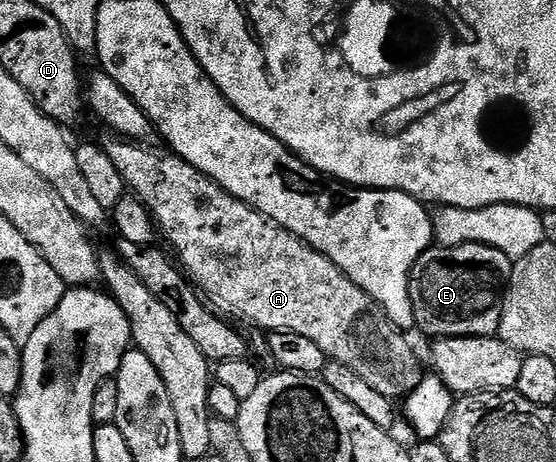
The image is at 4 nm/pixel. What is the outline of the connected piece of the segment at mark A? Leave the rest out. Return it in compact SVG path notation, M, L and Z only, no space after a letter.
M107 136L107 139L102 139L101 145L109 160L113 160L117 172L121 172L124 187L143 201L162 237L164 234L179 253L178 261L190 281L208 299L211 297L224 315L240 314L266 332L297 332L297 336L313 340L313 344L317 344L330 361L353 368L357 376L364 378L386 398L403 400L417 388L425 376L425 370L419 367L419 358L407 339L408 335L399 330L397 324L393 324L393 320L389 320L389 316L385 316L382 308L375 303L373 296L357 288L357 284L353 284L353 280L349 280L349 276L345 276L345 272L341 272L329 256L317 252L293 232L276 226L261 211L246 206L241 199L234 198L212 178L174 153L162 154L159 150L150 150L150 145L118 136Z

